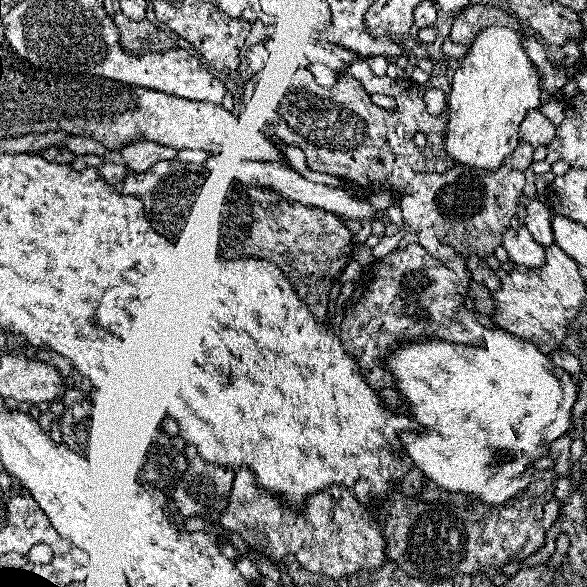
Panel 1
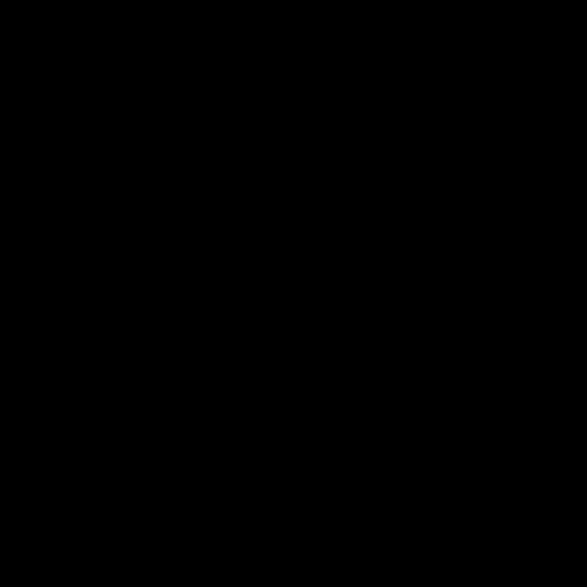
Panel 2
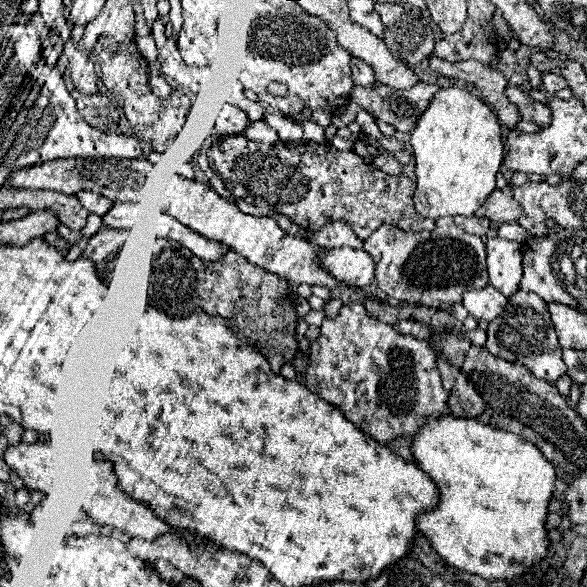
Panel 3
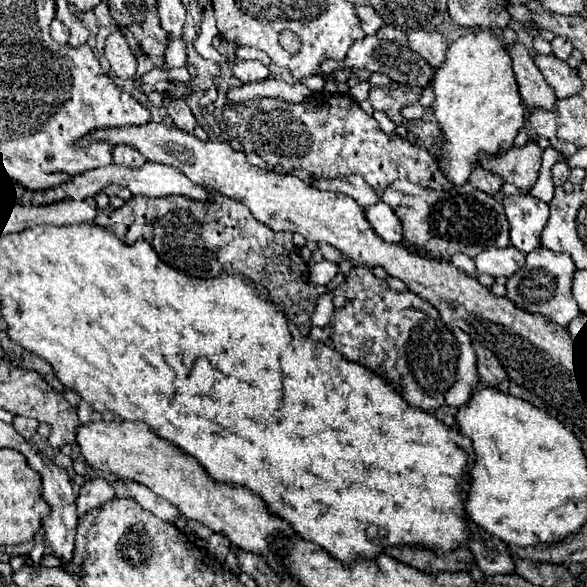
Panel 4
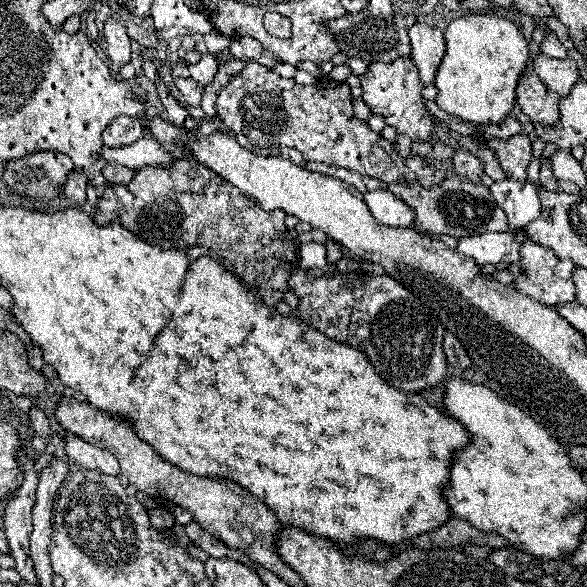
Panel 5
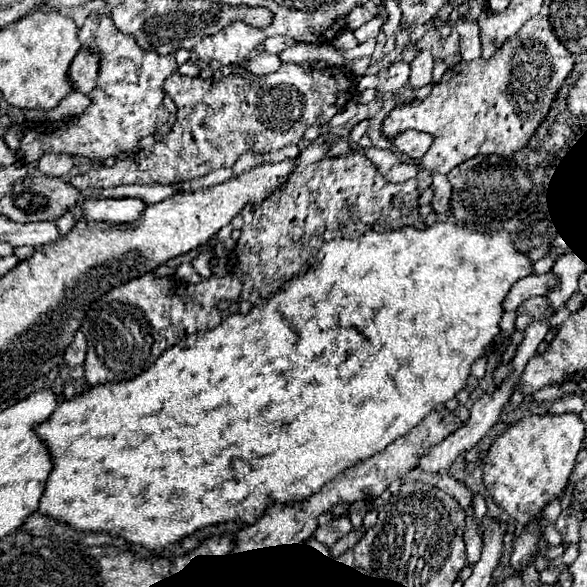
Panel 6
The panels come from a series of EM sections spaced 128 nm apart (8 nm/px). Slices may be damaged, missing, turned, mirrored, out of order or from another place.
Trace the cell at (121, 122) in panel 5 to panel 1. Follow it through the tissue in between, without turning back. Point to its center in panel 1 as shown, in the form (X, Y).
(140, 156)

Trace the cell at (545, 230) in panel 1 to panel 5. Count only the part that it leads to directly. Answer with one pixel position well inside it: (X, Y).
(521, 201)

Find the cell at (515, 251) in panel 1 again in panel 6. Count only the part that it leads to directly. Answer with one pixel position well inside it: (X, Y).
(2, 229)

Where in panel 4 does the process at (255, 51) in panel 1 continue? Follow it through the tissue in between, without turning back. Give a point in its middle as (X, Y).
(252, 71)

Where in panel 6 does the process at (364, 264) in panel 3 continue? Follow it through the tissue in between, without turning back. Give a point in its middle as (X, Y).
(116, 211)

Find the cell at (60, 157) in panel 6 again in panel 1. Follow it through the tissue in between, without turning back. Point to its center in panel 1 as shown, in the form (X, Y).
(522, 158)

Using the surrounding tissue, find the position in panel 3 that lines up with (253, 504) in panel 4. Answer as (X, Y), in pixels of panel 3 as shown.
(228, 541)

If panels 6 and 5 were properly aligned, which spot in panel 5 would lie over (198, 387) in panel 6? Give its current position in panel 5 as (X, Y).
(322, 387)

